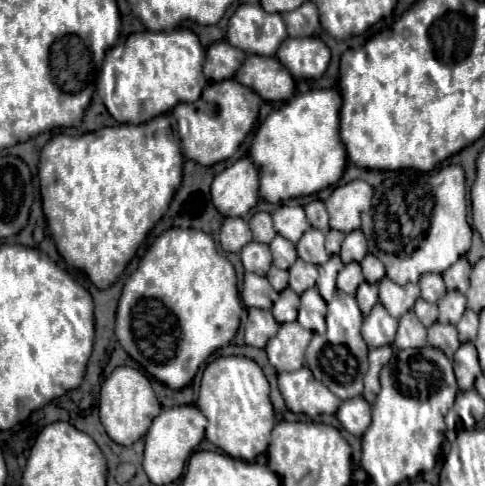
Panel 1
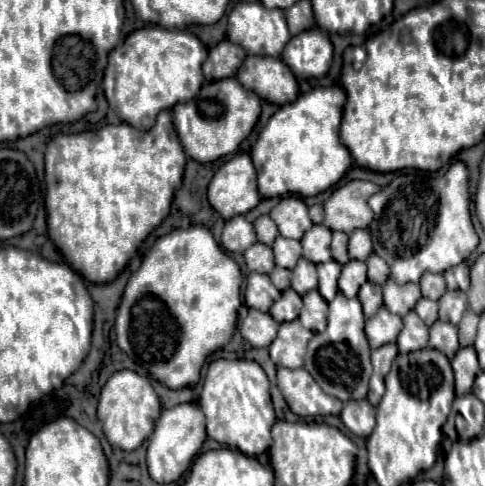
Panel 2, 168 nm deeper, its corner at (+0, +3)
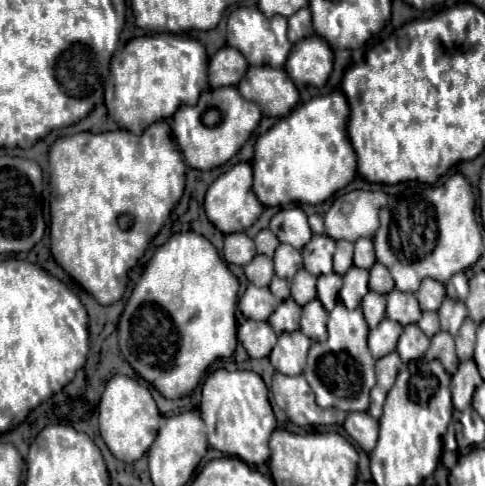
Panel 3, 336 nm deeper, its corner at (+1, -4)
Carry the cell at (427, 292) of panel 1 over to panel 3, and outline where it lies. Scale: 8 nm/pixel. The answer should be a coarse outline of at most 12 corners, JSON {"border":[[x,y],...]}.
{"border":[[425,278],[417,290],[423,312],[437,310],[445,300],[445,286]]}

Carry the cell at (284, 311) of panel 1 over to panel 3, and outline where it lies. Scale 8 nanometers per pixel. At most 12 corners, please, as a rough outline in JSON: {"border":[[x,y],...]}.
{"border":[[287,298],[267,322],[277,334],[299,330],[301,306]]}

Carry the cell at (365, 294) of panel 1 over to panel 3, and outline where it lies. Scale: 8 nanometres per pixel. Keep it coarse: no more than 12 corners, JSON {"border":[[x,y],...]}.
{"border":[[367,292],[361,302],[371,330],[385,318],[385,294]]}

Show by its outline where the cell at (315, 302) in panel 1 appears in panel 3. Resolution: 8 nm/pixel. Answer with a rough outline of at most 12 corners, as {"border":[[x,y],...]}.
{"border":[[319,300],[303,306],[301,332],[327,340],[327,312]]}

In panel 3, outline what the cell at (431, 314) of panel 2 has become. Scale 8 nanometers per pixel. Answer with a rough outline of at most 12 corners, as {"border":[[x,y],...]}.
{"border":[[423,312],[417,326],[425,336],[439,332],[437,312]]}

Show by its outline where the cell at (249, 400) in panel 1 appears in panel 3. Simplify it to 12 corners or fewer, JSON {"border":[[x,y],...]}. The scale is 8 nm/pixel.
{"border":[[217,370],[199,412],[211,448],[269,460],[277,422],[259,374]]}

